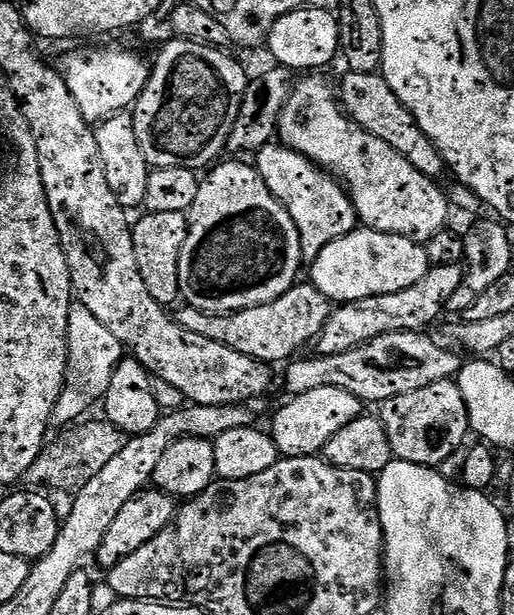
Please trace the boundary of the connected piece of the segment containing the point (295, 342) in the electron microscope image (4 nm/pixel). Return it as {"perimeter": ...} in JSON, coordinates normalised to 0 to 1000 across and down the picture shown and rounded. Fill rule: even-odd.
{"perimeter":[[[576,462],[535,491],[482,501],[463,511],[426,515],[420,553],[494,584],[496,589],[535,592],[533,589],[551,587],[549,590],[554,590],[580,579],[576,576],[584,574],[601,556],[605,561],[617,551],[644,509],[646,493],[640,485],[632,485],[611,465]]]}

